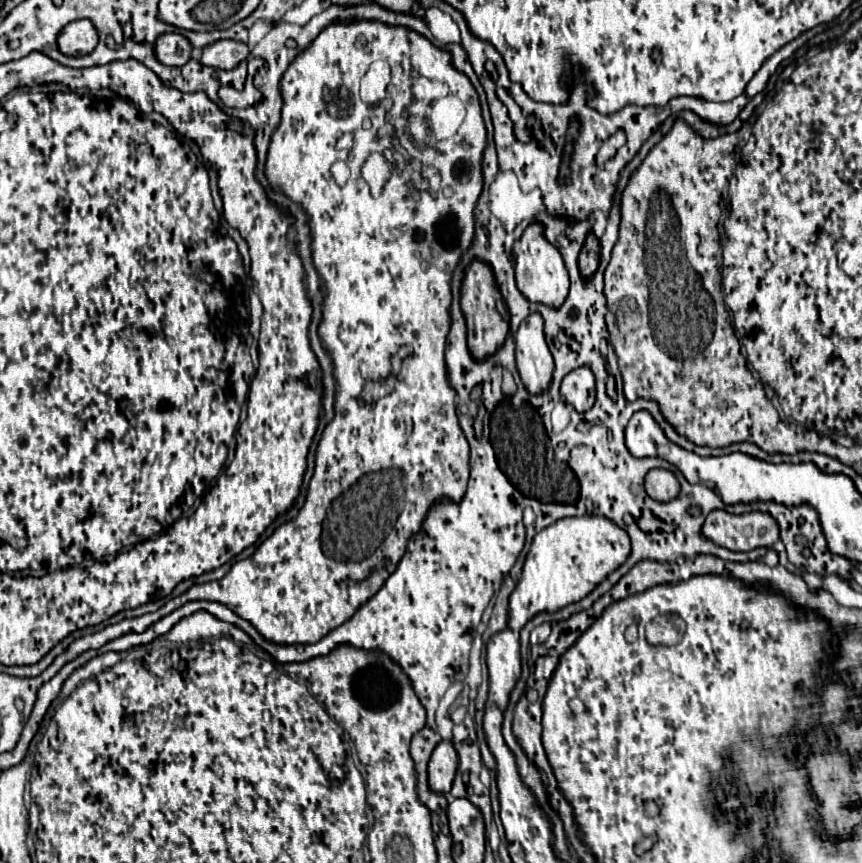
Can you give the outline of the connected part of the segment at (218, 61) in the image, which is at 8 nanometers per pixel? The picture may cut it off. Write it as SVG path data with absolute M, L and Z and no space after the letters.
M226 39L226 41L216 41L208 47L204 47L200 63L210 65L210 67L218 67L218 69L234 69L248 55L250 55L250 49L246 43Z

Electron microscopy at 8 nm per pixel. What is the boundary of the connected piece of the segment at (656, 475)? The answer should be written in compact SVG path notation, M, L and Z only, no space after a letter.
M650 469L644 477L646 493L656 501L670 501L680 493L680 485L672 471L666 469Z

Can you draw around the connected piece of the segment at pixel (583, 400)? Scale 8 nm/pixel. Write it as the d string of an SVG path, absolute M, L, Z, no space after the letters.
M578 367L570 371L560 385L560 393L578 413L588 411L594 405L596 399L596 387L594 387L594 373L588 367Z

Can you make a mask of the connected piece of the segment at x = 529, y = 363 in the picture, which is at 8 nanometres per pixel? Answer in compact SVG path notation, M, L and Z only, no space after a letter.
M540 313L528 315L516 331L516 365L530 393L540 393L552 383L554 361L544 339L544 321Z

